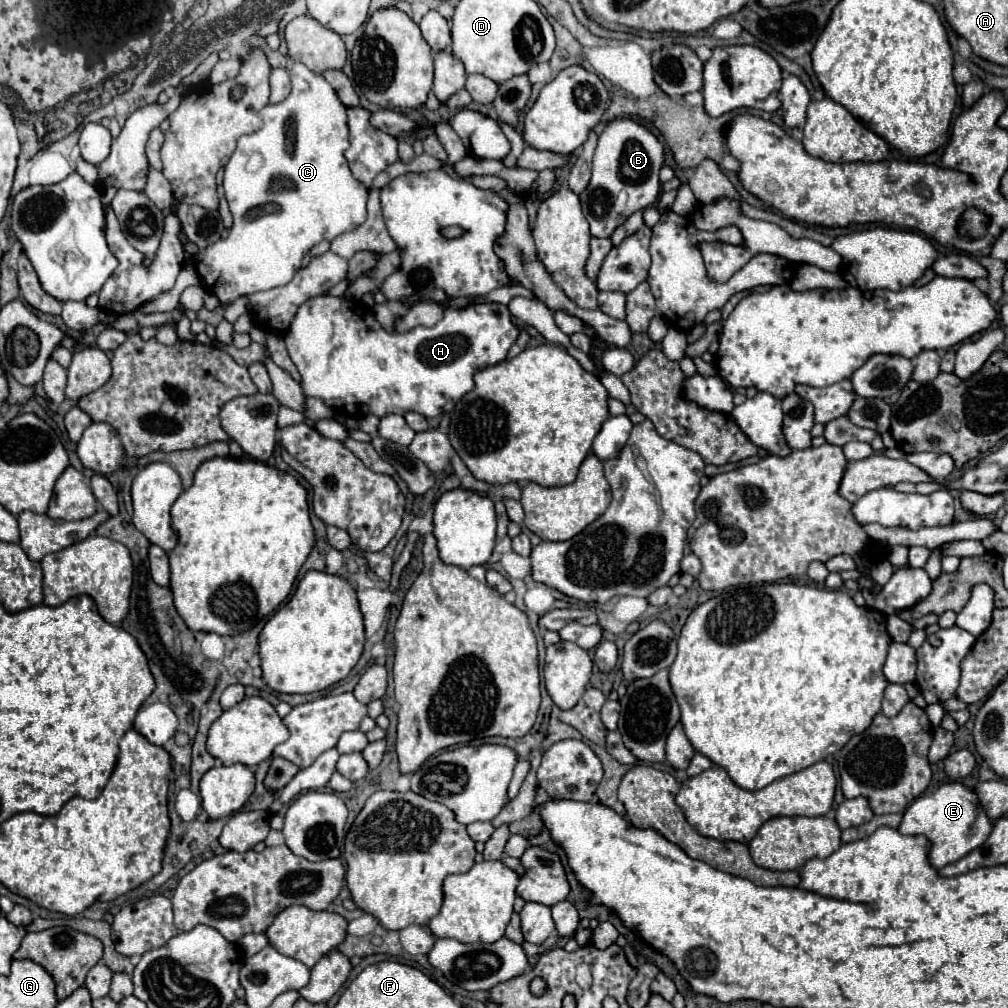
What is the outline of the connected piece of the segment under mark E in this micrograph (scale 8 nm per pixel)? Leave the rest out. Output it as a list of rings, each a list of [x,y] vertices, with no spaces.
[[[948,782],[948,784],[942,784],[938,790],[916,798],[906,808],[902,822],[898,826],[898,832],[900,834],[922,834],[922,836],[926,836],[928,842],[932,844],[930,852],[928,852],[928,860],[930,860],[932,868],[940,870],[942,866],[958,862],[968,852],[982,846],[982,842],[992,832],[992,822],[982,812],[978,796],[972,790],[968,790],[966,786],[962,786],[958,782]]]

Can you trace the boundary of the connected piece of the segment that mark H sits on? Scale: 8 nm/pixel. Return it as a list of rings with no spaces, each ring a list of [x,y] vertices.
[[[316,296],[298,308],[298,318],[292,320],[284,342],[292,362],[300,372],[300,386],[306,396],[320,398],[336,412],[354,416],[356,412],[374,414],[378,418],[388,414],[418,412],[426,418],[450,412],[454,404],[474,388],[472,376],[480,368],[502,362],[510,346],[518,338],[518,328],[510,320],[508,306],[502,304],[472,304],[462,310],[446,308],[436,326],[416,326],[408,332],[386,332],[372,310],[354,300],[336,296]]]

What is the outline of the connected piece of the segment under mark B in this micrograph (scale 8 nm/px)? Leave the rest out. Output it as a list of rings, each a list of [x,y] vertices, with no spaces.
[[[618,118],[606,124],[594,152],[592,180],[580,194],[582,212],[590,224],[590,234],[610,238],[610,234],[626,222],[626,218],[654,204],[660,194],[658,172],[664,164],[664,148],[660,140],[642,124],[630,118]]]

